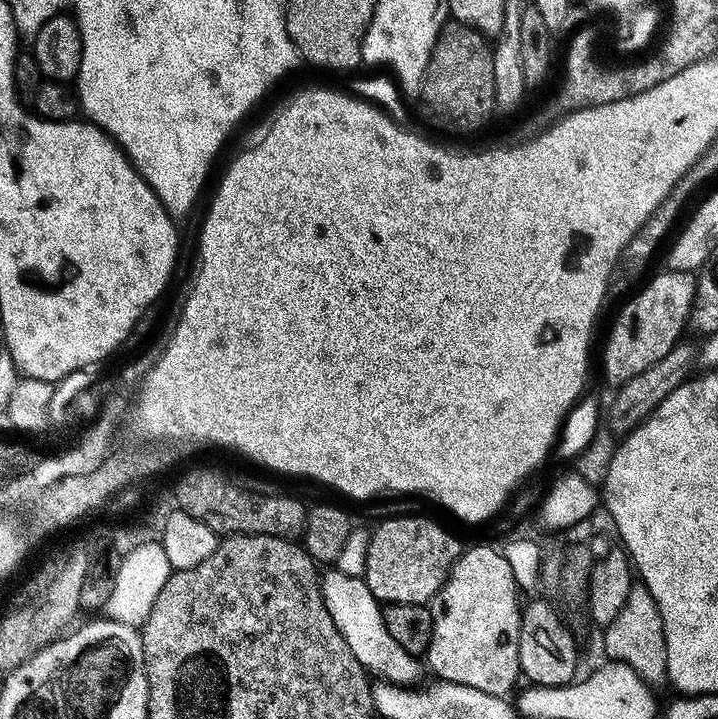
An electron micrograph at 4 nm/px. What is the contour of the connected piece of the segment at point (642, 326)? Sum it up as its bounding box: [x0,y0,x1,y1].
[604,270,696,386]

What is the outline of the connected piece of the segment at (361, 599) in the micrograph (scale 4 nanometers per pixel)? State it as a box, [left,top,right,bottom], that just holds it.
[320,570,421,686]

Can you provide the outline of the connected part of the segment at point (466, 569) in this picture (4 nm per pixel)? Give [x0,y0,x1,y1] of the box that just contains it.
[426,547,521,690]

